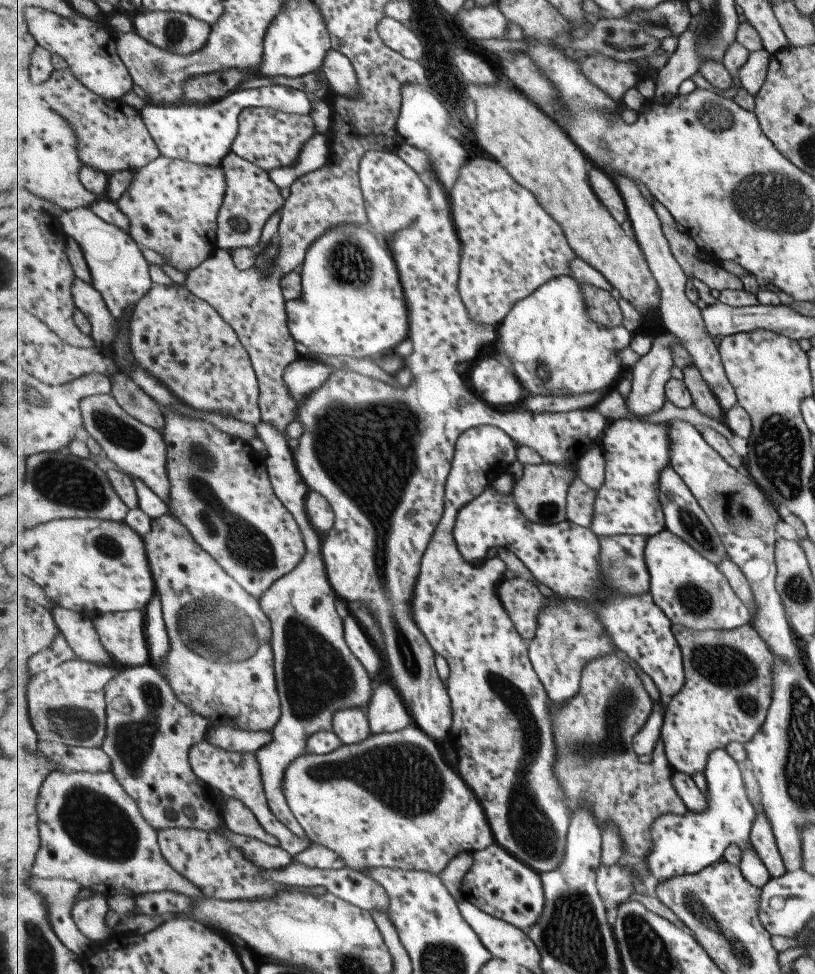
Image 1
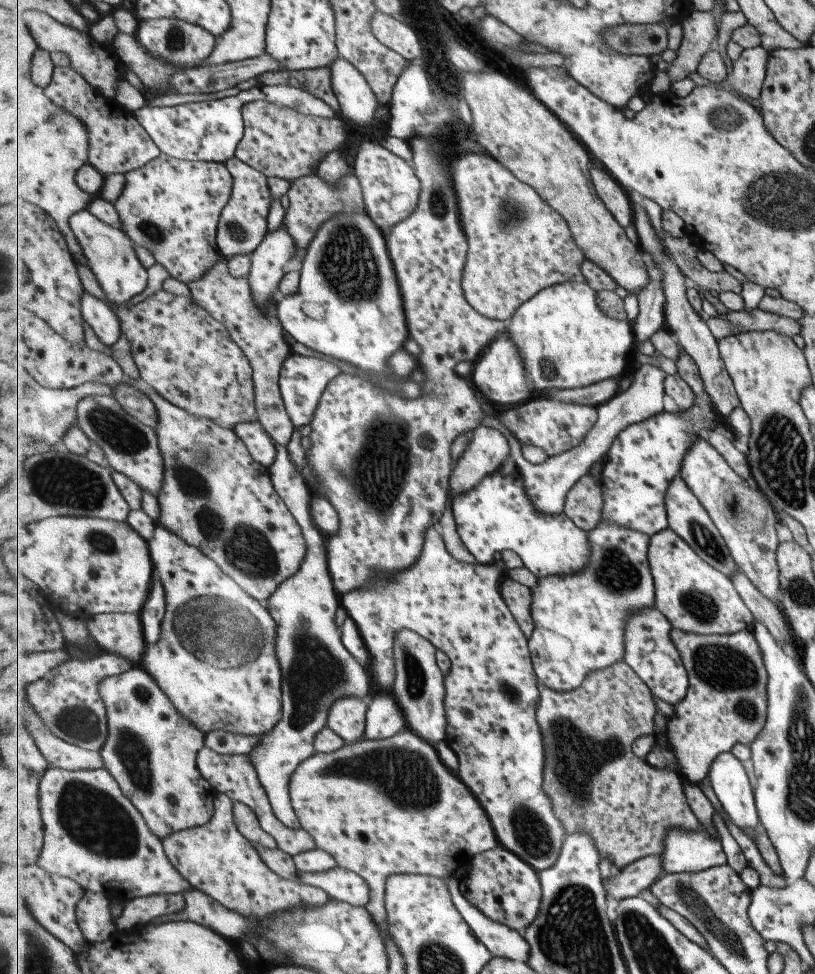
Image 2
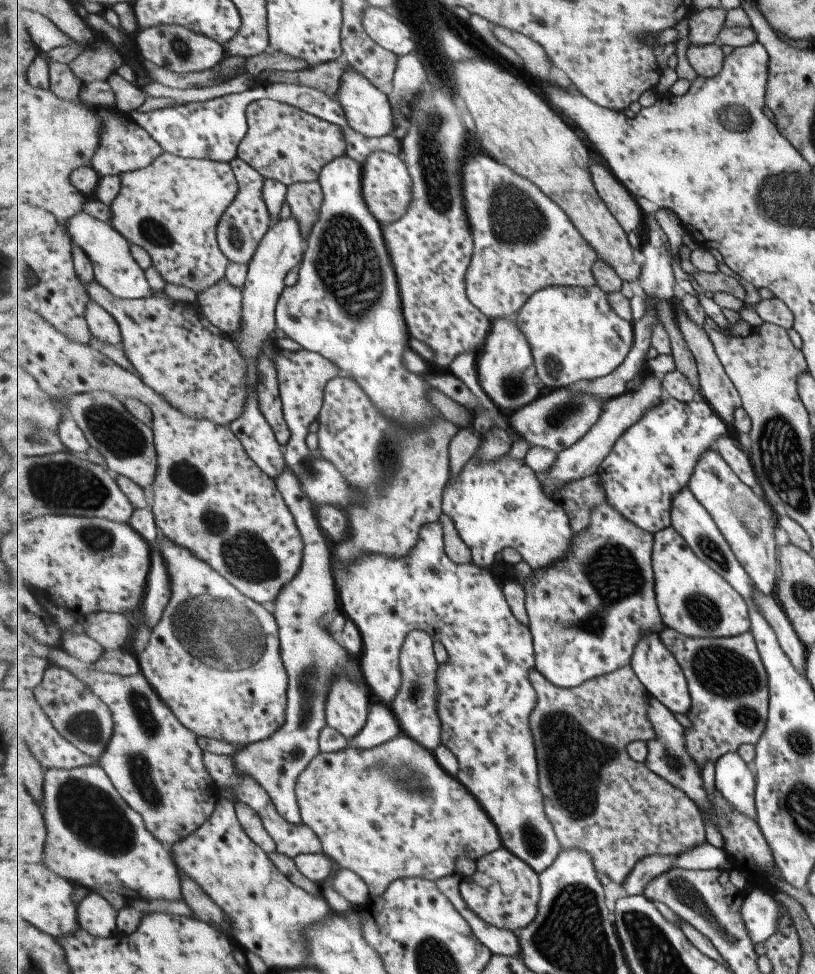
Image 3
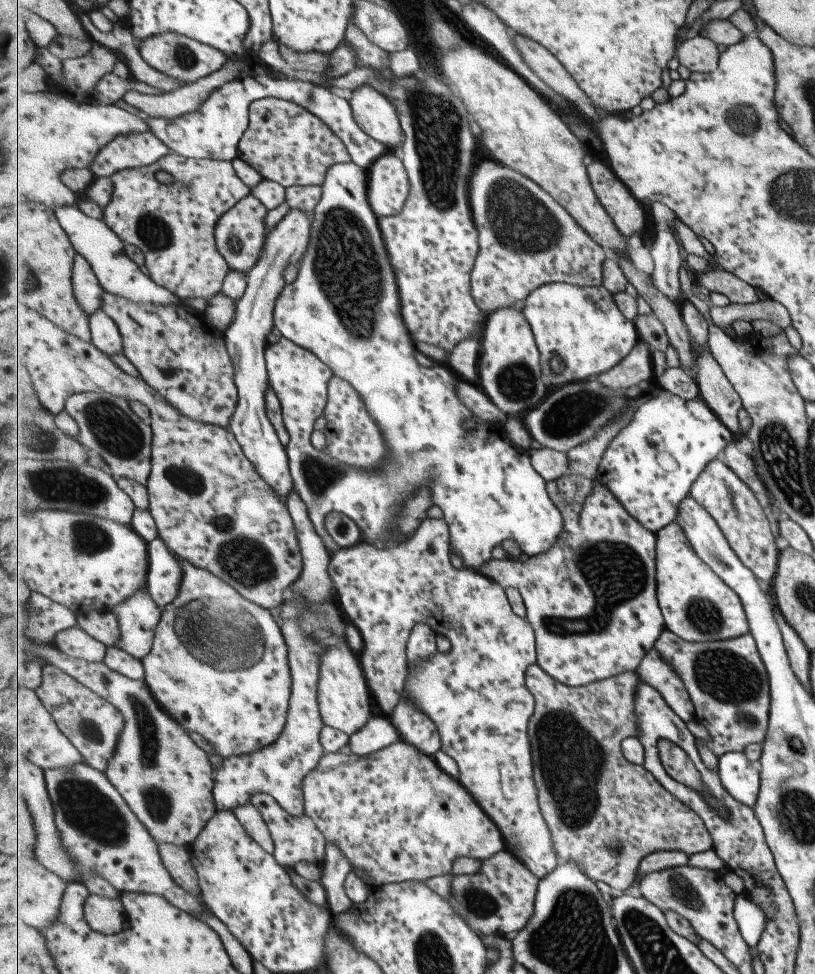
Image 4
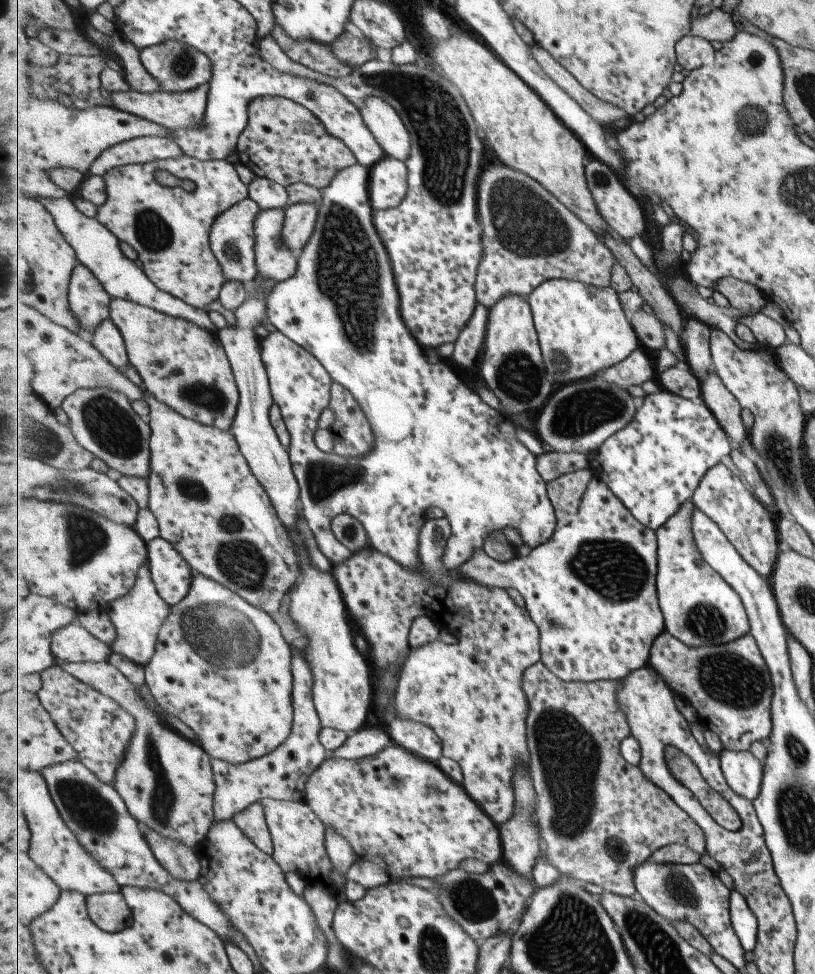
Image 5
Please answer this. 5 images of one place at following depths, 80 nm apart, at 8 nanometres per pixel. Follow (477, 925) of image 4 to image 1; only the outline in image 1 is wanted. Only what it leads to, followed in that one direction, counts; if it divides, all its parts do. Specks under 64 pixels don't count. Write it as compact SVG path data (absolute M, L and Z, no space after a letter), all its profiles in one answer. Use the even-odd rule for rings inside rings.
M497 842L473 855L473 866L465 876L462 886L465 900L529 934L546 910L546 892L542 875Z

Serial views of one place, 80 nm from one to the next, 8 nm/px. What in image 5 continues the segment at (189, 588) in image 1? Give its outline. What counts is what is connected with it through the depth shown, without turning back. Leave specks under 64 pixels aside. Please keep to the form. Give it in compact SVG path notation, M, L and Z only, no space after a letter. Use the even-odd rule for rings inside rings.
M194 571L194 579L189 594L179 604L171 606L170 615L161 627L154 657L144 667L145 684L149 687L160 707L162 706L165 711L169 711L169 714L180 718L194 730L199 744L205 748L213 760L221 759L230 763L241 764L272 753L290 737L294 722L294 672L292 671L292 663L291 646L283 638L279 624L269 616L267 611L247 602L242 596L227 588L227 585L222 585L219 581Z

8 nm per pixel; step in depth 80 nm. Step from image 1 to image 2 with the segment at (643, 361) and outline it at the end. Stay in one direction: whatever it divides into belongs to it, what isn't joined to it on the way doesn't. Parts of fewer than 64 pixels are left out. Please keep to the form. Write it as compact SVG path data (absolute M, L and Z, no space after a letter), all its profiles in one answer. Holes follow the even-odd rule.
M642 364L634 367L634 379L626 391L615 395L606 403L599 406L599 420L593 427L590 434L586 436L584 443L577 448L571 449L566 453L549 457L543 464L531 464L524 458L522 453L522 444L517 440L514 434L511 434L505 425L496 416L497 412L493 410L492 404L484 398L483 394L474 387L474 393L478 396L481 404L484 406L488 416L481 425L497 428L506 433L511 441L511 454L516 470L523 478L523 488L529 493L530 499L538 508L538 512L543 516L563 515L565 510L565 498L569 490L575 486L575 483L583 478L587 473L590 474L595 463L603 462L606 454L612 447L613 441L618 438L618 434L627 428L630 424L640 423L648 418L655 417L663 412L663 398L666 394L667 372L651 364Z

